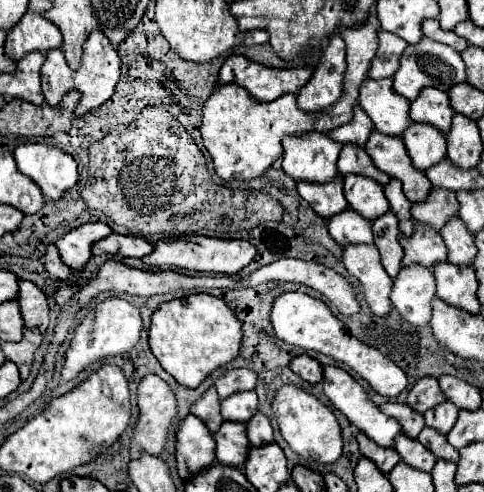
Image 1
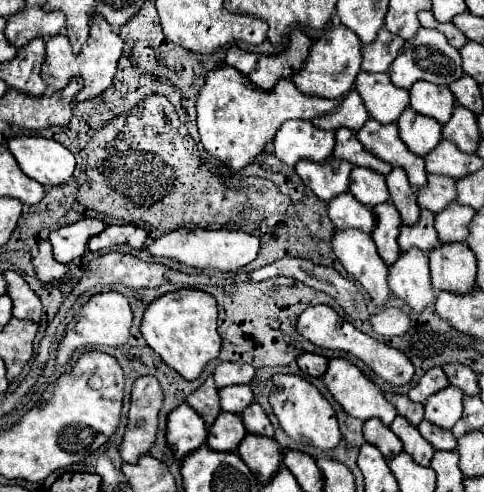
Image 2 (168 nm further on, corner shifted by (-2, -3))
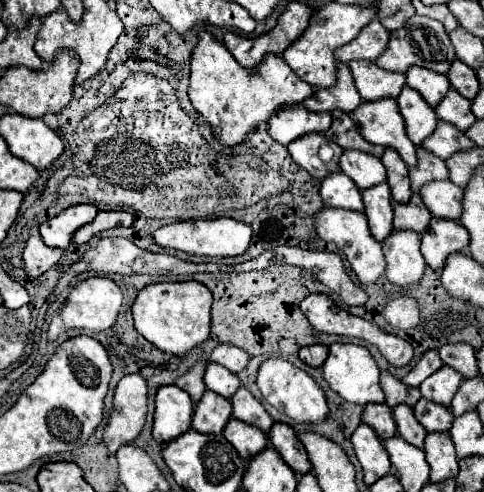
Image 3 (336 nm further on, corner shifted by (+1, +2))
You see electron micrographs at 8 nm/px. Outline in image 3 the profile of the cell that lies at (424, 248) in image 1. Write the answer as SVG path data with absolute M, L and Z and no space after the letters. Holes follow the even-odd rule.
M418 194L412 196L408 204L392 202L394 206L394 228L396 230L414 230L418 234L424 234L430 226L430 212L422 204L422 198Z

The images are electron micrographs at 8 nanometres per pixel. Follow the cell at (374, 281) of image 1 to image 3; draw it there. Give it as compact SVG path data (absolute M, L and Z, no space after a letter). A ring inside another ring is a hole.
M324 208L320 214L316 214L316 232L322 240L334 242L346 254L346 260L350 262L352 270L356 272L362 284L374 284L384 274L384 254L380 244L372 238L364 214L356 214L352 210L342 210L342 208L336 210Z

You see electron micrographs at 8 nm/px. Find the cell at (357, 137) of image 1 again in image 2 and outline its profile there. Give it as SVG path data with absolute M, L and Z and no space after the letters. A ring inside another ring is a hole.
M351 89L345 97L341 97L341 103L333 113L315 117L311 123L325 131L335 131L337 127L349 127L351 131L359 131L367 119L369 113L363 105L363 99L355 89Z

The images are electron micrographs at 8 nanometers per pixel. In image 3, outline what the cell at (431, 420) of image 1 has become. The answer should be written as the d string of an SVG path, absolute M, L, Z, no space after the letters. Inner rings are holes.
M442 366L436 374L432 374L420 384L420 392L422 392L422 398L426 398L428 402L442 404L448 408L454 394L458 392L460 382L462 382L462 376L454 368Z

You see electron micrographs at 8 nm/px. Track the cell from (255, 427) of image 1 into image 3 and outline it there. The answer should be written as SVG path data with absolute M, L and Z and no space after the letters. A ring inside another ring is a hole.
M244 386L230 398L230 402L232 402L232 416L236 420L248 422L248 424L260 428L266 434L270 432L274 420L268 416L264 406Z

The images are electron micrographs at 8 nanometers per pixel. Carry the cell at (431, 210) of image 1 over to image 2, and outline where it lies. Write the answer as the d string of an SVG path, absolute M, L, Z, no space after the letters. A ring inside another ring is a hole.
M427 175L427 185L417 189L417 203L433 213L443 211L445 203L455 201L455 181L447 175Z

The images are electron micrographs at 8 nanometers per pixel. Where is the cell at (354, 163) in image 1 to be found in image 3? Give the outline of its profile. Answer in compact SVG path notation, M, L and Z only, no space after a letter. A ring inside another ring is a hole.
M342 110L332 112L332 126L330 126L330 130L326 130L326 138L330 138L330 142L336 142L338 146L342 146L344 150L360 150L360 152L372 154L376 158L380 158L384 154L382 146L370 144L358 134L358 128L354 126L354 122Z

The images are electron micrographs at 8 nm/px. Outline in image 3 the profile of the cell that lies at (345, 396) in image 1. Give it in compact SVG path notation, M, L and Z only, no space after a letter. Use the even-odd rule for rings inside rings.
M332 344L328 358L322 364L322 372L324 372L328 386L336 394L346 398L346 402L354 402L360 406L384 404L384 392L380 388L380 370L378 370L374 358L370 356L368 348L356 346L356 344Z

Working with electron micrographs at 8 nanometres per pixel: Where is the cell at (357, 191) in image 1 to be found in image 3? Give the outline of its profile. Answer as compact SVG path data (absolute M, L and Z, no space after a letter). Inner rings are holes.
M346 150L340 158L342 172L354 180L354 184L360 190L366 190L370 186L378 186L386 182L386 168L380 162L380 158L374 158L366 152L358 150Z

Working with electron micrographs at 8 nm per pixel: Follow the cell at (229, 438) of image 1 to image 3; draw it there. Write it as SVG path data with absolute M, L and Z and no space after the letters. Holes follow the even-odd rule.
M206 390L202 400L194 408L192 428L202 434L222 434L230 418L232 418L230 400Z

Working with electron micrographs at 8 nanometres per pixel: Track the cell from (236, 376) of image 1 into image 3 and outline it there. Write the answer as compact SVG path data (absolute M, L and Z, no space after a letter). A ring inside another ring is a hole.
M220 344L220 346L216 346L216 348L214 348L214 352L212 352L210 360L212 360L214 364L220 364L220 366L228 368L230 372L238 374L240 370L244 370L244 368L246 368L246 364L248 364L250 356L248 356L244 350L236 348L236 346Z

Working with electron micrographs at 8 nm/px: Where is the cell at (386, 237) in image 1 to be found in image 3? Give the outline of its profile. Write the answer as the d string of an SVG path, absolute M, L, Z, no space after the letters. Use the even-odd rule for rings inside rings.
M386 182L382 186L372 186L370 190L362 192L364 198L364 214L368 218L370 232L374 240L384 242L390 232L394 230L392 226L392 196L390 188Z

